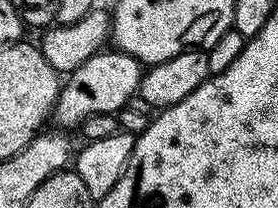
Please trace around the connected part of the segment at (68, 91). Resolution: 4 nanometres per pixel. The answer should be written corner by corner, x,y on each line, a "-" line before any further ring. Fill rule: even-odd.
117,50
97,52
84,66
69,73
58,89
58,103
54,106
52,120
59,129
77,129
92,114
116,113
138,91
144,68
136,58

